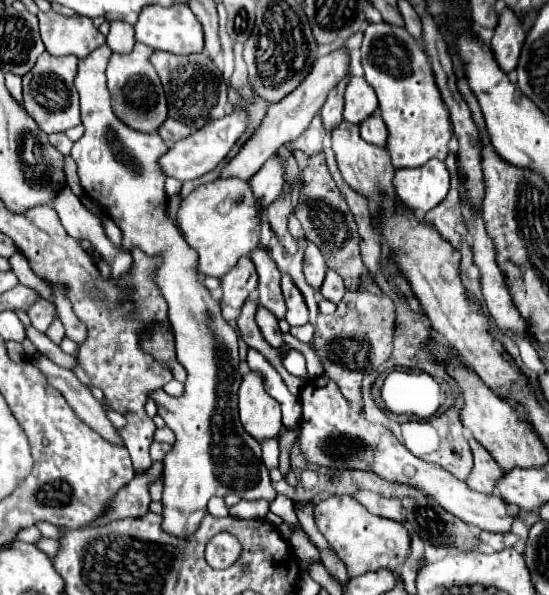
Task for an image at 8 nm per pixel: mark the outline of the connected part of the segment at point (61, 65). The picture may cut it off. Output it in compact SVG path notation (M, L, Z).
M42 53L38 57L38 63L34 65L34 69L22 77L22 81L24 81L24 107L44 133L60 133L60 131L66 131L70 127L80 125L78 91L74 87L76 71L78 71L78 59L74 55L52 57L48 53Z

